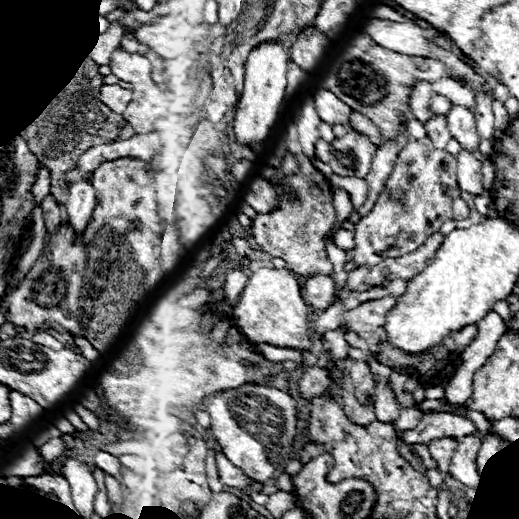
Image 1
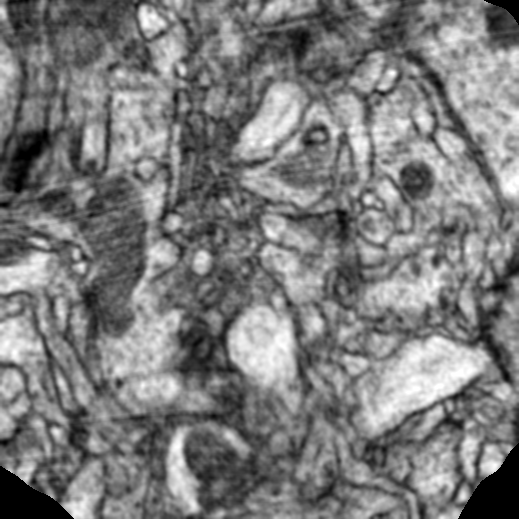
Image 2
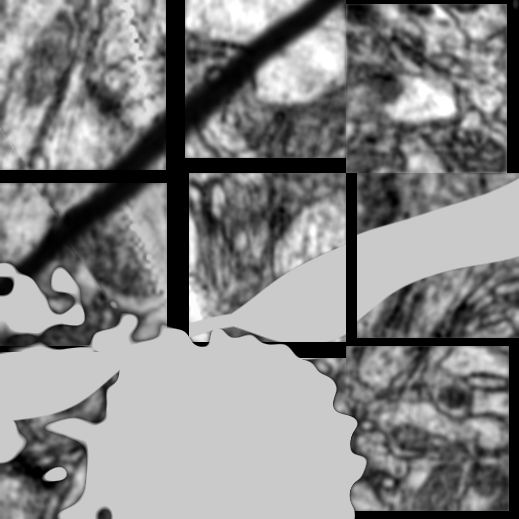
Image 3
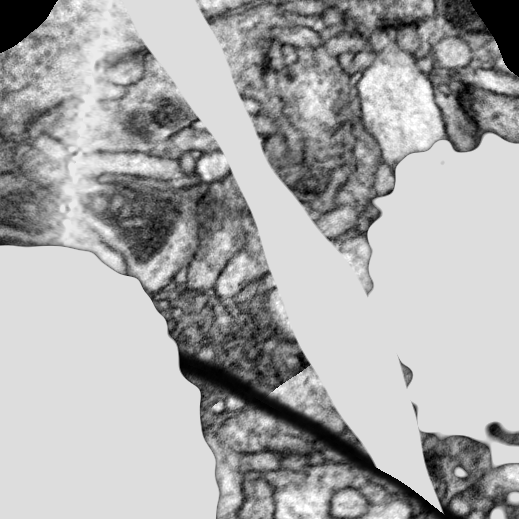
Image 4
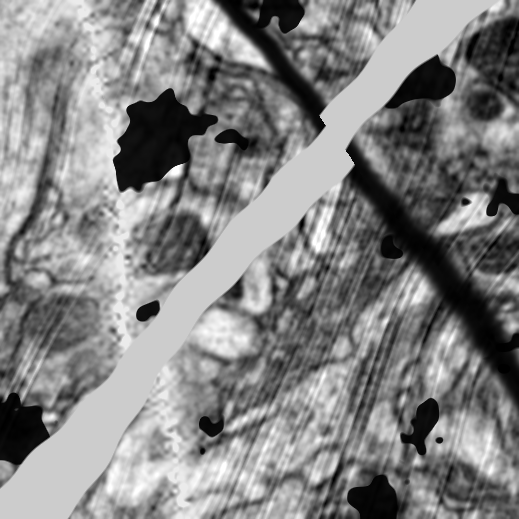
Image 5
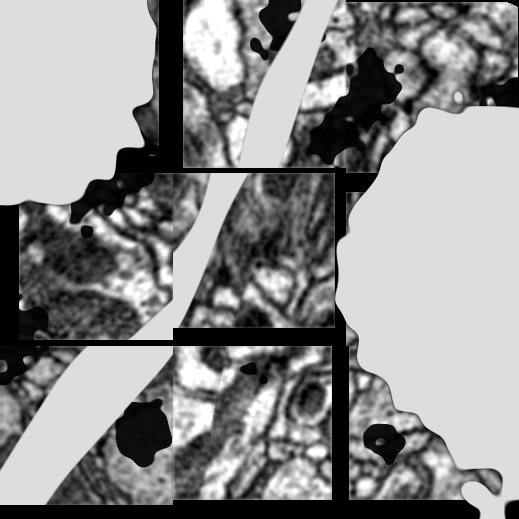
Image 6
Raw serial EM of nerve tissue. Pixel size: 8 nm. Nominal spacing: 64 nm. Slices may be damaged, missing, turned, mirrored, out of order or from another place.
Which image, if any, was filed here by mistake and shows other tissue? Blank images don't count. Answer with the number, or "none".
6

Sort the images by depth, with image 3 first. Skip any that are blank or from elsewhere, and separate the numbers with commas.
3, 5, 4, 2, 1

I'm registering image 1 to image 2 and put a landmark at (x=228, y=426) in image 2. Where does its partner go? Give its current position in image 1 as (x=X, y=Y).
(x=263, y=386)

